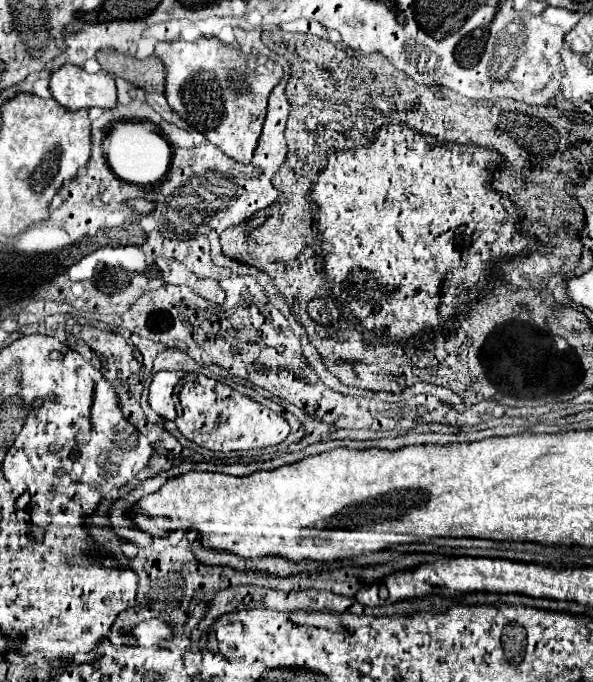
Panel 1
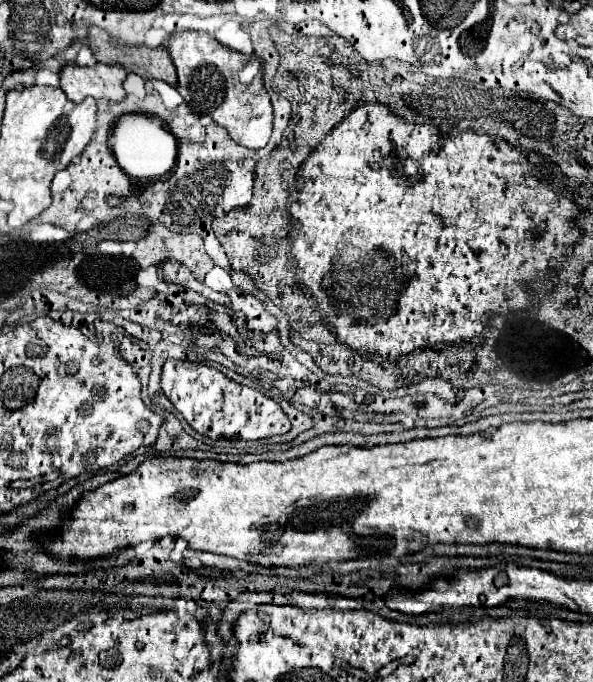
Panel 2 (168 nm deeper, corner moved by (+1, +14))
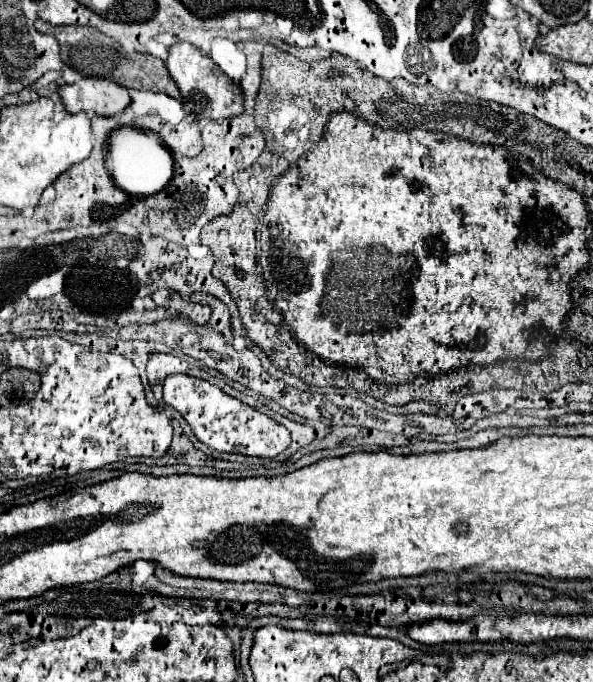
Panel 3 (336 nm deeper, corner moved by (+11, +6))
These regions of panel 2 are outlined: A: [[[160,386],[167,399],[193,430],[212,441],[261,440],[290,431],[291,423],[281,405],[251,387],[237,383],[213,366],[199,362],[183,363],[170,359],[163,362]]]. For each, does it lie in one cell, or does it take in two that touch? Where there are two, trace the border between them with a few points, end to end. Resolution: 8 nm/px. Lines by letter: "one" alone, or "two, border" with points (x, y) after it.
A: one

